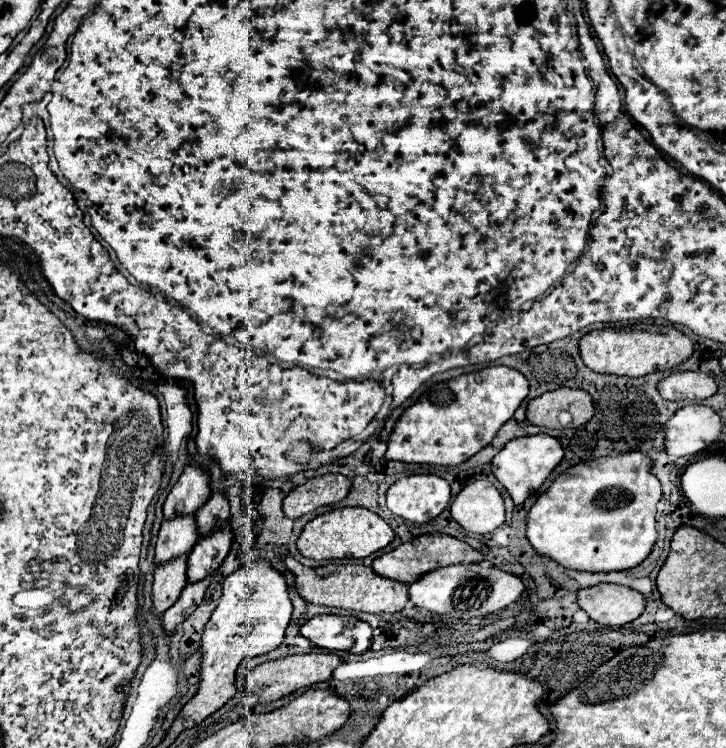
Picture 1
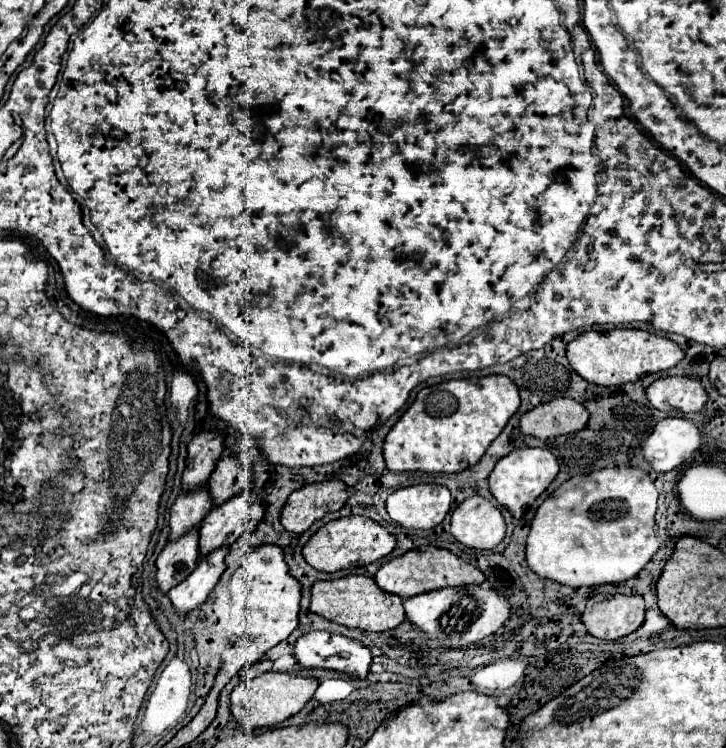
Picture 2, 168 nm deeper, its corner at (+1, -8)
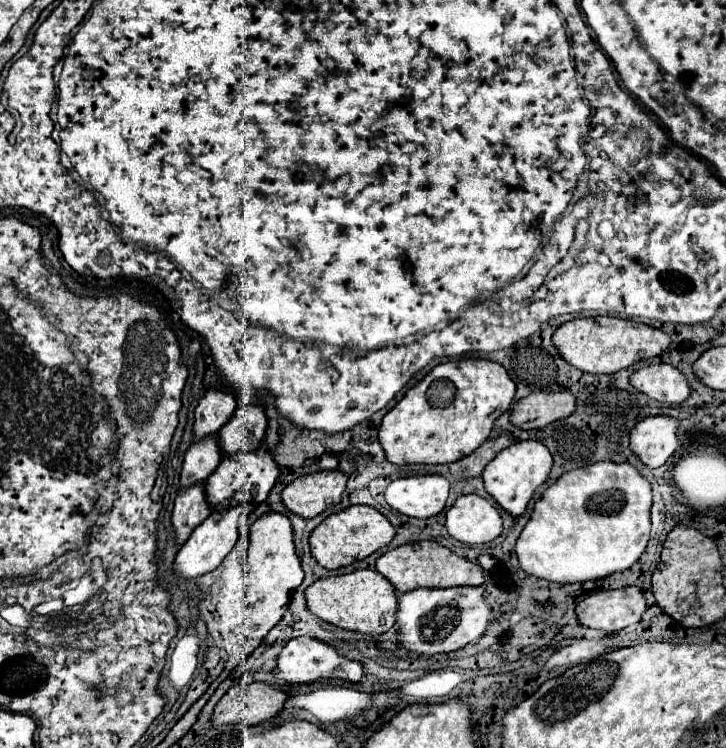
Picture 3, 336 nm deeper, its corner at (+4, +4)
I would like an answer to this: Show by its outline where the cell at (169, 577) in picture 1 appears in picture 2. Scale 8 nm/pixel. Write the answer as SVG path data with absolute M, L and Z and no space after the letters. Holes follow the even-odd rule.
M198 528L188 530L178 540L170 540L156 560L156 578L160 590L166 594L170 588L180 584L192 572L198 558Z

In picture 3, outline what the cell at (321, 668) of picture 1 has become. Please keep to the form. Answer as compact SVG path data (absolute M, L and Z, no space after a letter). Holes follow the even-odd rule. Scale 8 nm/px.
M265 682L235 684L217 702L211 720L213 726L221 724L253 726L273 718L283 708L287 698L289 694L281 690L281 686L277 684L265 684Z

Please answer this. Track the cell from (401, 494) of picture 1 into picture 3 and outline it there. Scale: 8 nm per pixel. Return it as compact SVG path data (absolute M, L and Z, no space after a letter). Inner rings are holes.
M439 474L409 476L393 480L385 490L391 508L413 518L431 518L439 514L449 498L449 482Z

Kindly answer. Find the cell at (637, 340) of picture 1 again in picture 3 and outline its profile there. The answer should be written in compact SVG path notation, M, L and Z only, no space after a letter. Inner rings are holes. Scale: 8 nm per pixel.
M597 316L597 318L575 318L561 324L553 334L553 344L559 354L575 368L589 374L615 374L623 368L629 368L635 362L661 356L669 346L671 338L653 326L615 318L615 316Z

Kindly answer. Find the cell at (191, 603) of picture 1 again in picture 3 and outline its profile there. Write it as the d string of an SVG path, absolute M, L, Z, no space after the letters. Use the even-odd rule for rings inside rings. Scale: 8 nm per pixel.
M243 504L243 506L231 508L231 510L225 510L225 512L211 514L203 524L199 524L175 558L175 564L173 564L175 576L179 576L183 580L191 580L191 578L197 578L197 576L203 576L203 574L215 570L225 560L225 556L231 552L231 548L235 546L235 542L237 542L237 522L249 510L251 510L251 506Z

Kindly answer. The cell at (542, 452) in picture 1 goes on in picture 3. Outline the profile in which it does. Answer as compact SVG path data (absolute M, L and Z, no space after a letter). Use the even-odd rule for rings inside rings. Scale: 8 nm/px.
M523 440L515 442L509 448L501 450L483 470L483 482L485 490L497 500L501 508L505 508L511 516L523 514L527 502L533 498L533 492L547 480L549 470L553 466L553 458L549 456L549 450L539 440Z

